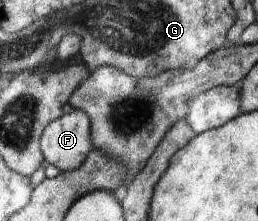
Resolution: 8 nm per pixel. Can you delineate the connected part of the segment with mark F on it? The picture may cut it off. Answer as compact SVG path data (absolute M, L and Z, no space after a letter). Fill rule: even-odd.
M74 109L69 114L63 114L57 120L46 126L41 136L41 151L46 155L48 164L57 166L61 172L74 171L92 152L91 148L92 122L86 111Z

